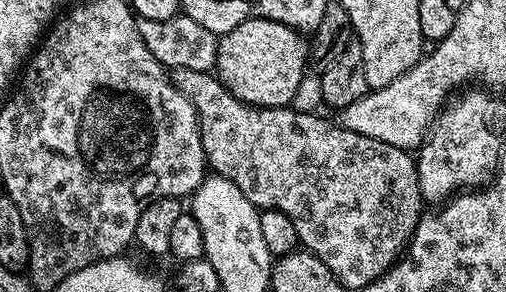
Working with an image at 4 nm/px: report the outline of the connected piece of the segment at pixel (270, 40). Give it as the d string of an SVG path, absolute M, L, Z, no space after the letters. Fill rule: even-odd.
M252 17L224 34L218 46L219 80L241 101L258 107L290 104L307 69L307 41L294 26L266 17Z

